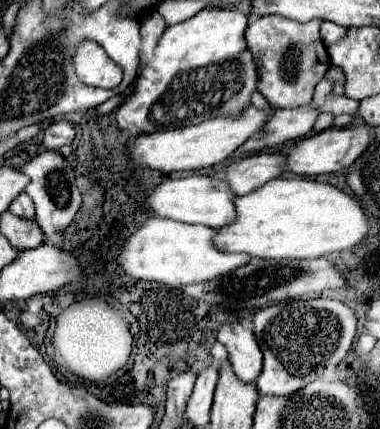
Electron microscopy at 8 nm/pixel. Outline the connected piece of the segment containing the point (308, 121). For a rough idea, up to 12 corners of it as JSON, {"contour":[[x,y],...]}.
{"contour":[[312,102],[274,110],[242,152],[278,148],[312,132]]}

